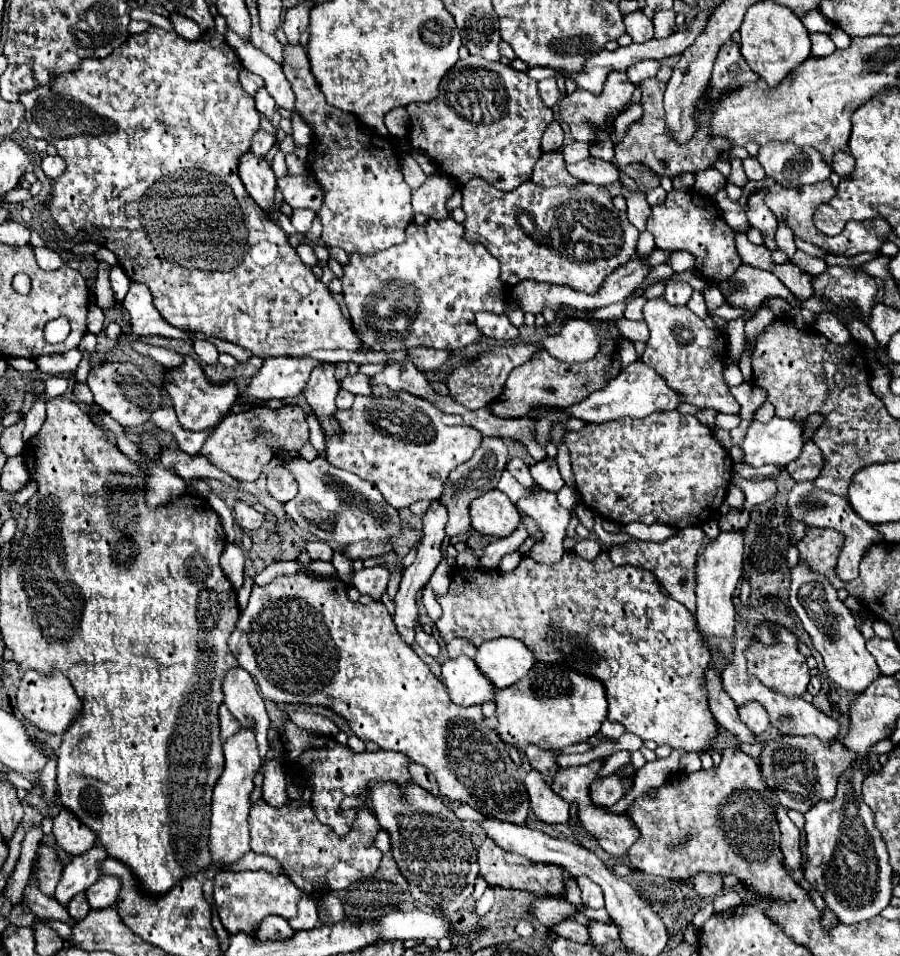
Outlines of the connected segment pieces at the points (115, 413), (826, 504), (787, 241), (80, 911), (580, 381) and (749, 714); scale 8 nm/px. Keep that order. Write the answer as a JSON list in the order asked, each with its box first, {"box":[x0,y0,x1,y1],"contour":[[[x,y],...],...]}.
[{"box":[88,362,162,428],"contour":[[[104,362],[102,366],[90,370],[88,388],[94,396],[94,402],[102,406],[102,410],[110,414],[124,428],[136,428],[144,424],[146,420],[150,420],[152,412],[160,408],[160,400],[162,400],[162,388],[146,380],[146,376],[134,364]]]},{"box":[788,482,884,580],"contour":[[[796,482],[788,494],[788,514],[796,522],[808,522],[810,528],[832,528],[845,536],[845,542],[837,560],[836,572],[842,580],[852,580],[858,577],[859,564],[864,556],[864,550],[868,546],[874,546],[878,542],[884,542],[884,536],[876,532],[868,522],[862,522],[860,516],[848,506],[846,498],[840,498],[836,494],[828,494],[826,490],[820,490],[814,486],[814,482]]]},{"box":[775,220,797,260],"contour":[[[778,220],[778,229],[775,234],[775,240],[778,248],[791,260],[797,251],[797,247],[794,242],[794,235],[784,220]]]},{"box":[68,892,88,922],"contour":[[[82,892],[82,894],[76,894],[76,898],[72,898],[70,900],[70,904],[68,904],[68,914],[70,914],[70,918],[72,920],[76,920],[76,922],[80,922],[86,914],[88,914],[88,904],[86,904],[86,894]]]},{"box":[490,342,620,418],"contour":[[[604,342],[600,352],[582,364],[568,364],[560,362],[556,358],[550,358],[550,354],[536,352],[534,358],[528,364],[518,366],[518,370],[512,370],[508,376],[502,396],[494,402],[490,412],[498,418],[520,418],[524,412],[528,412],[532,406],[558,406],[558,408],[568,408],[574,406],[576,402],[588,398],[588,394],[602,390],[616,374],[620,372],[620,352],[616,344]]]},{"box":[738,702,770,736],"contour":[[[748,702],[746,706],[738,708],[738,714],[740,714],[740,720],[742,720],[756,736],[760,736],[760,734],[768,728],[768,724],[770,724],[766,710],[764,710],[758,702]]]}]

